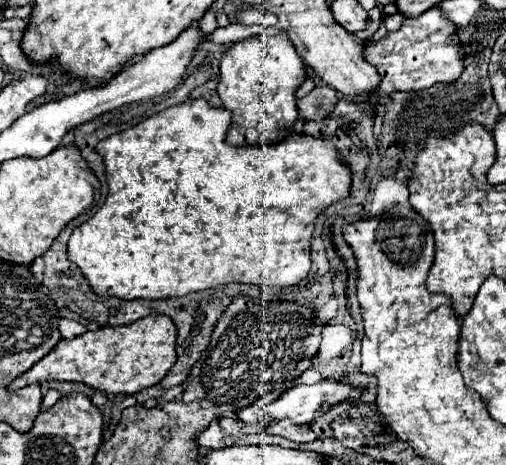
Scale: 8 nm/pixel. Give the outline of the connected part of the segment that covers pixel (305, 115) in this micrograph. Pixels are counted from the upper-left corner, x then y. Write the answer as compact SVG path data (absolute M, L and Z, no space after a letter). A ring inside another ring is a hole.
M314 87L314 91L298 99L298 115L304 121L322 121L334 111L336 103L338 103L338 97L334 89Z

